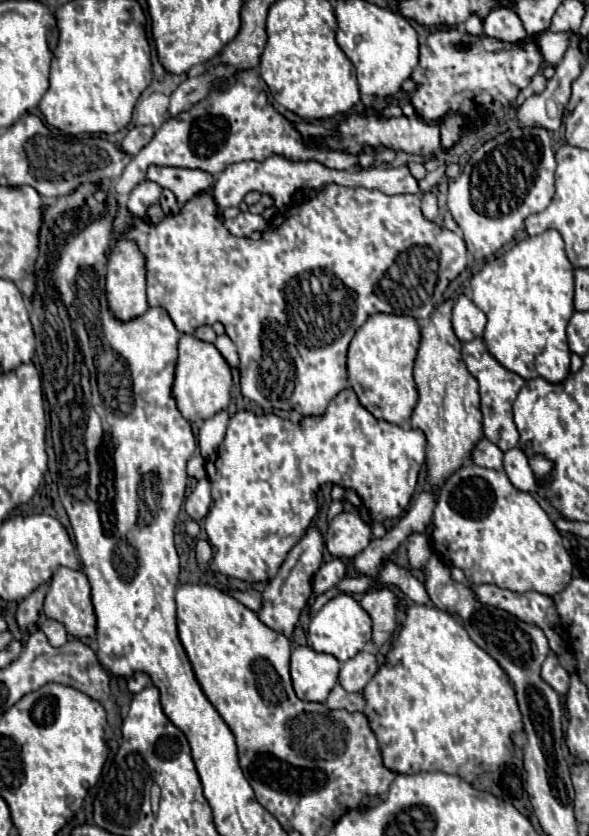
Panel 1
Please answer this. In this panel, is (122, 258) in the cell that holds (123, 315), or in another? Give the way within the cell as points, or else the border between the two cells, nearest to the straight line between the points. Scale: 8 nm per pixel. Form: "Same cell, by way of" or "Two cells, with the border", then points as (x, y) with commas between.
Same cell, by way of (128, 286)

